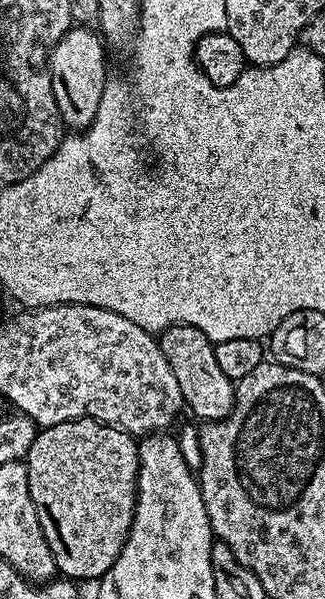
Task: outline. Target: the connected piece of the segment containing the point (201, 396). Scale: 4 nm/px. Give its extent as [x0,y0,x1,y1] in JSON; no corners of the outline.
[158,325,233,423]

